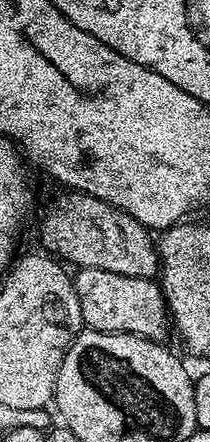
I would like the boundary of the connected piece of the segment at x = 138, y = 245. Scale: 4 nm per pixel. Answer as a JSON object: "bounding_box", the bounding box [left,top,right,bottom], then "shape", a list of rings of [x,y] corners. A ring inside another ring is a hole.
{"bounding_box":[38,190,159,280],"shape":[[[62,190],[59,193],[59,196],[43,210],[42,221],[38,224],[38,240],[46,247],[43,249],[49,255],[67,265],[74,264],[75,269],[108,270],[108,274],[124,274],[128,278],[145,280],[154,280],[159,275],[158,245],[151,229],[145,228],[139,220],[132,218],[132,214],[95,196],[86,196],[73,190]]]}

